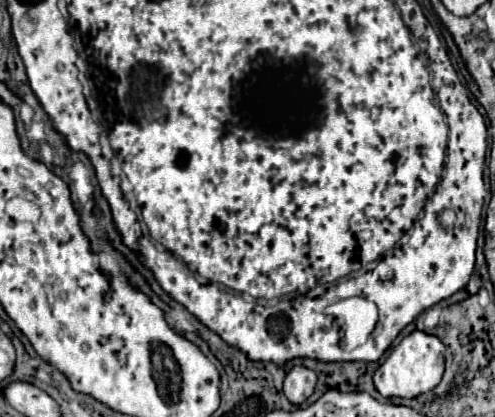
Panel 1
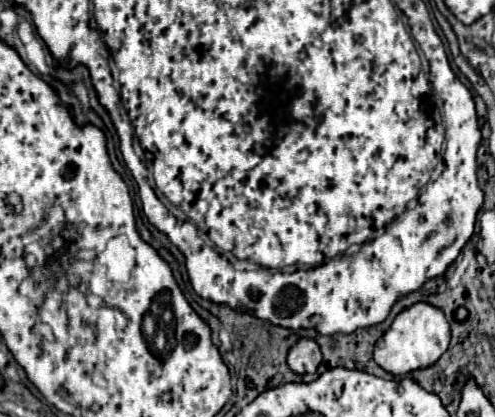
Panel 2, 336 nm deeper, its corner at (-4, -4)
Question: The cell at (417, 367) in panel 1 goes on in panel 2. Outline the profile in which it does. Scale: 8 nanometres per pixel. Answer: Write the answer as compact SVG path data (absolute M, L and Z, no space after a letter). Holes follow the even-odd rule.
M415 303L413 307L401 311L389 331L377 341L375 363L391 375L407 375L415 369L427 369L435 365L437 359L447 351L449 339L449 323L443 311L427 303Z

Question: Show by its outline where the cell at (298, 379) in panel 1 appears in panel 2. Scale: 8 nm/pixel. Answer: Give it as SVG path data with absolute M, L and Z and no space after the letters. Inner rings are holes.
M299 339L297 345L287 355L287 365L297 375L315 373L321 361L323 359L321 359L319 345L313 339Z

